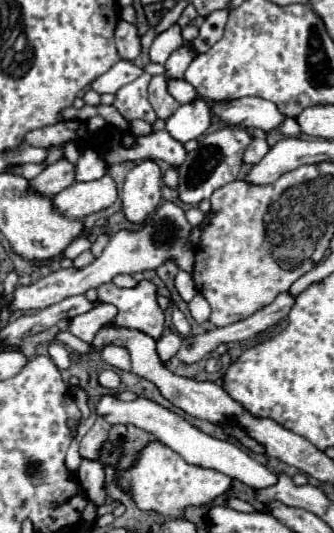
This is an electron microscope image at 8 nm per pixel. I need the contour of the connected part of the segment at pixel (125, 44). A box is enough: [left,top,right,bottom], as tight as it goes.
[115,21,141,61]

